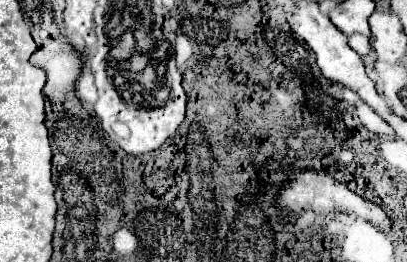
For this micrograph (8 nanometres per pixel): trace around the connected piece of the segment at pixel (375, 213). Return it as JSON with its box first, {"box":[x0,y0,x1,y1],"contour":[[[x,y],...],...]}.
{"box":[276,171,390,231],"contour":[[[314,171],[296,173],[290,183],[284,183],[284,185],[282,185],[282,189],[280,189],[280,193],[276,195],[276,199],[278,199],[278,205],[284,207],[292,217],[300,217],[302,211],[324,213],[324,211],[332,211],[332,209],[336,209],[336,207],[344,207],[344,209],[354,211],[354,213],[362,215],[364,219],[372,221],[372,223],[374,223],[378,229],[382,229],[382,231],[388,231],[388,229],[390,229],[390,219],[386,217],[386,213],[384,213],[378,205],[374,205],[374,203],[370,203],[370,201],[358,197],[358,195],[352,193],[346,185],[334,181],[332,177],[328,177],[328,175],[324,175],[324,173],[322,173],[322,175],[320,175],[320,173],[314,173]]]}

